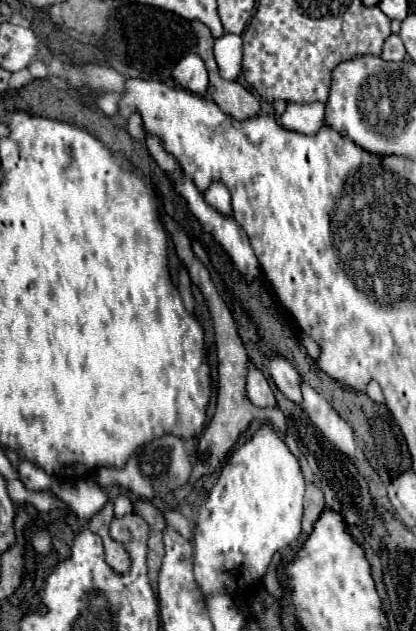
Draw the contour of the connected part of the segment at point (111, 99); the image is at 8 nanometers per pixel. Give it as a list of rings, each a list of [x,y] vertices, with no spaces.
[[[106,93],[106,95],[102,95],[98,99],[98,105],[106,115],[116,115],[116,111],[118,111],[118,95],[116,93]]]

